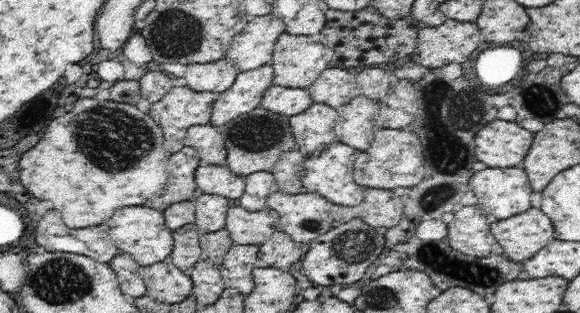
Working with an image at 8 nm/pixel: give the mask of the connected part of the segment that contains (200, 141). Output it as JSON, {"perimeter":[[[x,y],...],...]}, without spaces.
{"perimeter":[[[213,125],[189,127],[184,144],[200,154],[200,166],[224,164],[227,156],[226,144],[221,133]]]}

